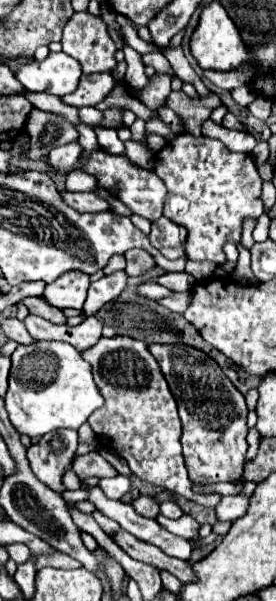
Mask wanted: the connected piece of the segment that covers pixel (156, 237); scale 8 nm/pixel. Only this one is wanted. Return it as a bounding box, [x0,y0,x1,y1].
[150,217,180,249]

